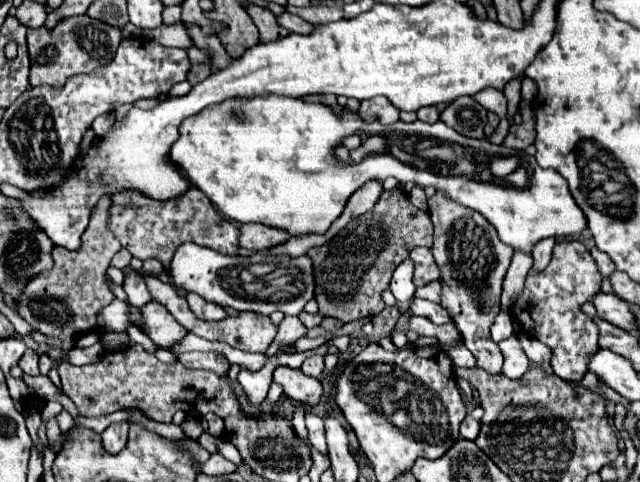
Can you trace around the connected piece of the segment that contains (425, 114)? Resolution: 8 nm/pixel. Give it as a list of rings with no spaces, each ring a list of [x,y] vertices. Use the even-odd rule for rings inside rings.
[[[422,107],[420,111],[416,111],[418,119],[424,123],[436,123],[440,119],[440,111],[438,107]]]

